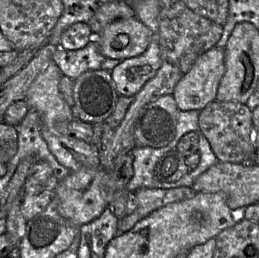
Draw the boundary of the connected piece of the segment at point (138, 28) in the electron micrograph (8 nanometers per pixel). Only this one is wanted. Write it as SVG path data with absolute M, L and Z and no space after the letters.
M134 16L109 24L94 38L105 58L124 60L145 52L151 34L150 29Z

